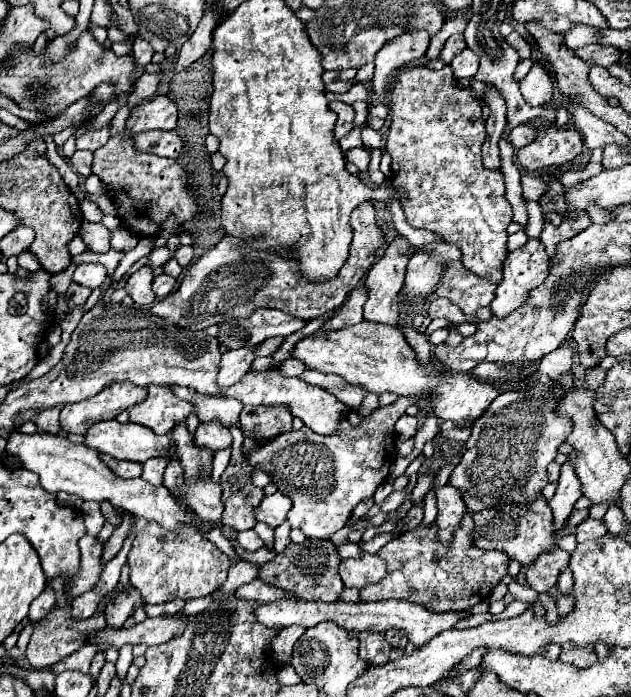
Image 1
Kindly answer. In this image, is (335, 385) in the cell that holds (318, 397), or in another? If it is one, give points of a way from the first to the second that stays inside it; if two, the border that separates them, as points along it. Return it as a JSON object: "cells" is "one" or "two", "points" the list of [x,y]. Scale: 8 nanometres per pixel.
{"cells":"two","points":[[300,377],[308,384],[325,388],[330,394],[336,396],[341,403],[349,406],[351,411]]}

